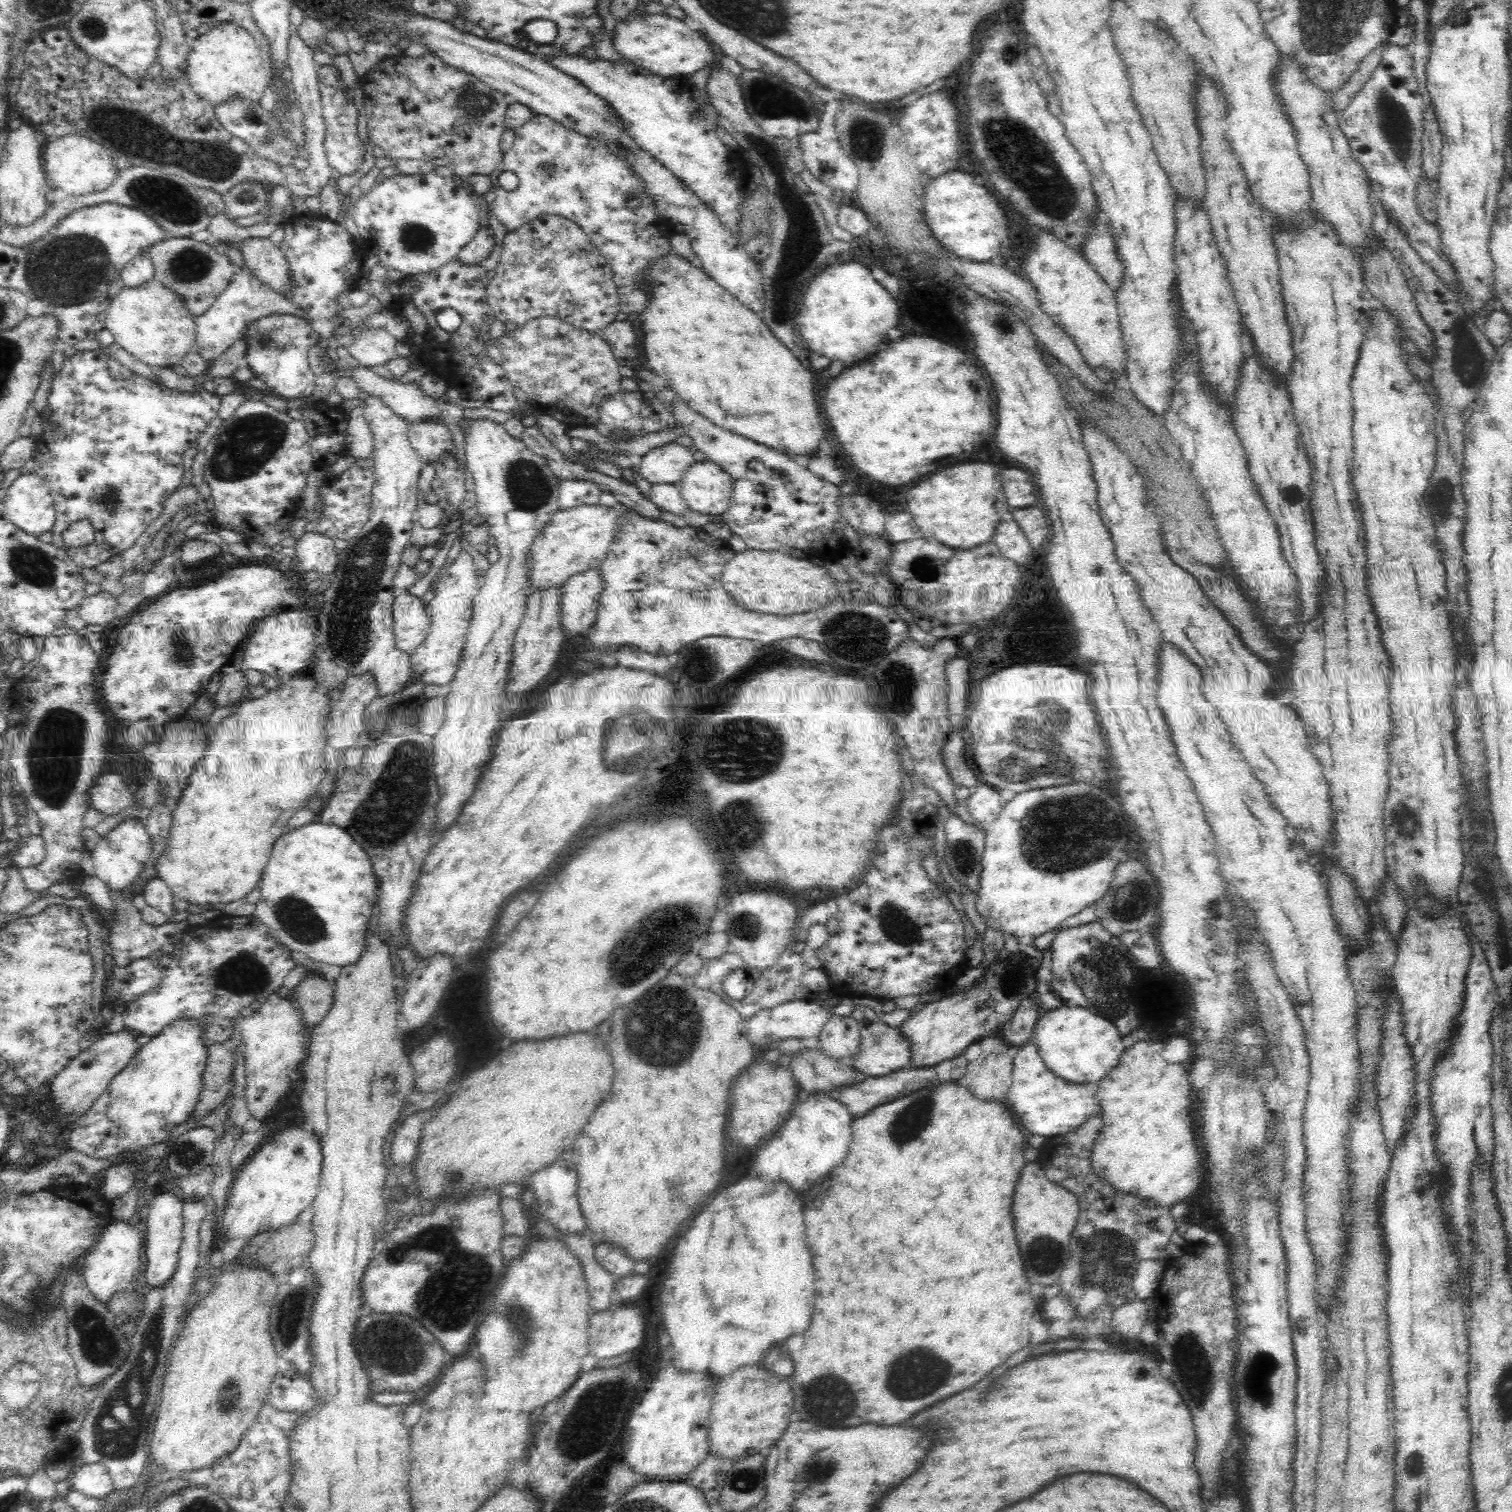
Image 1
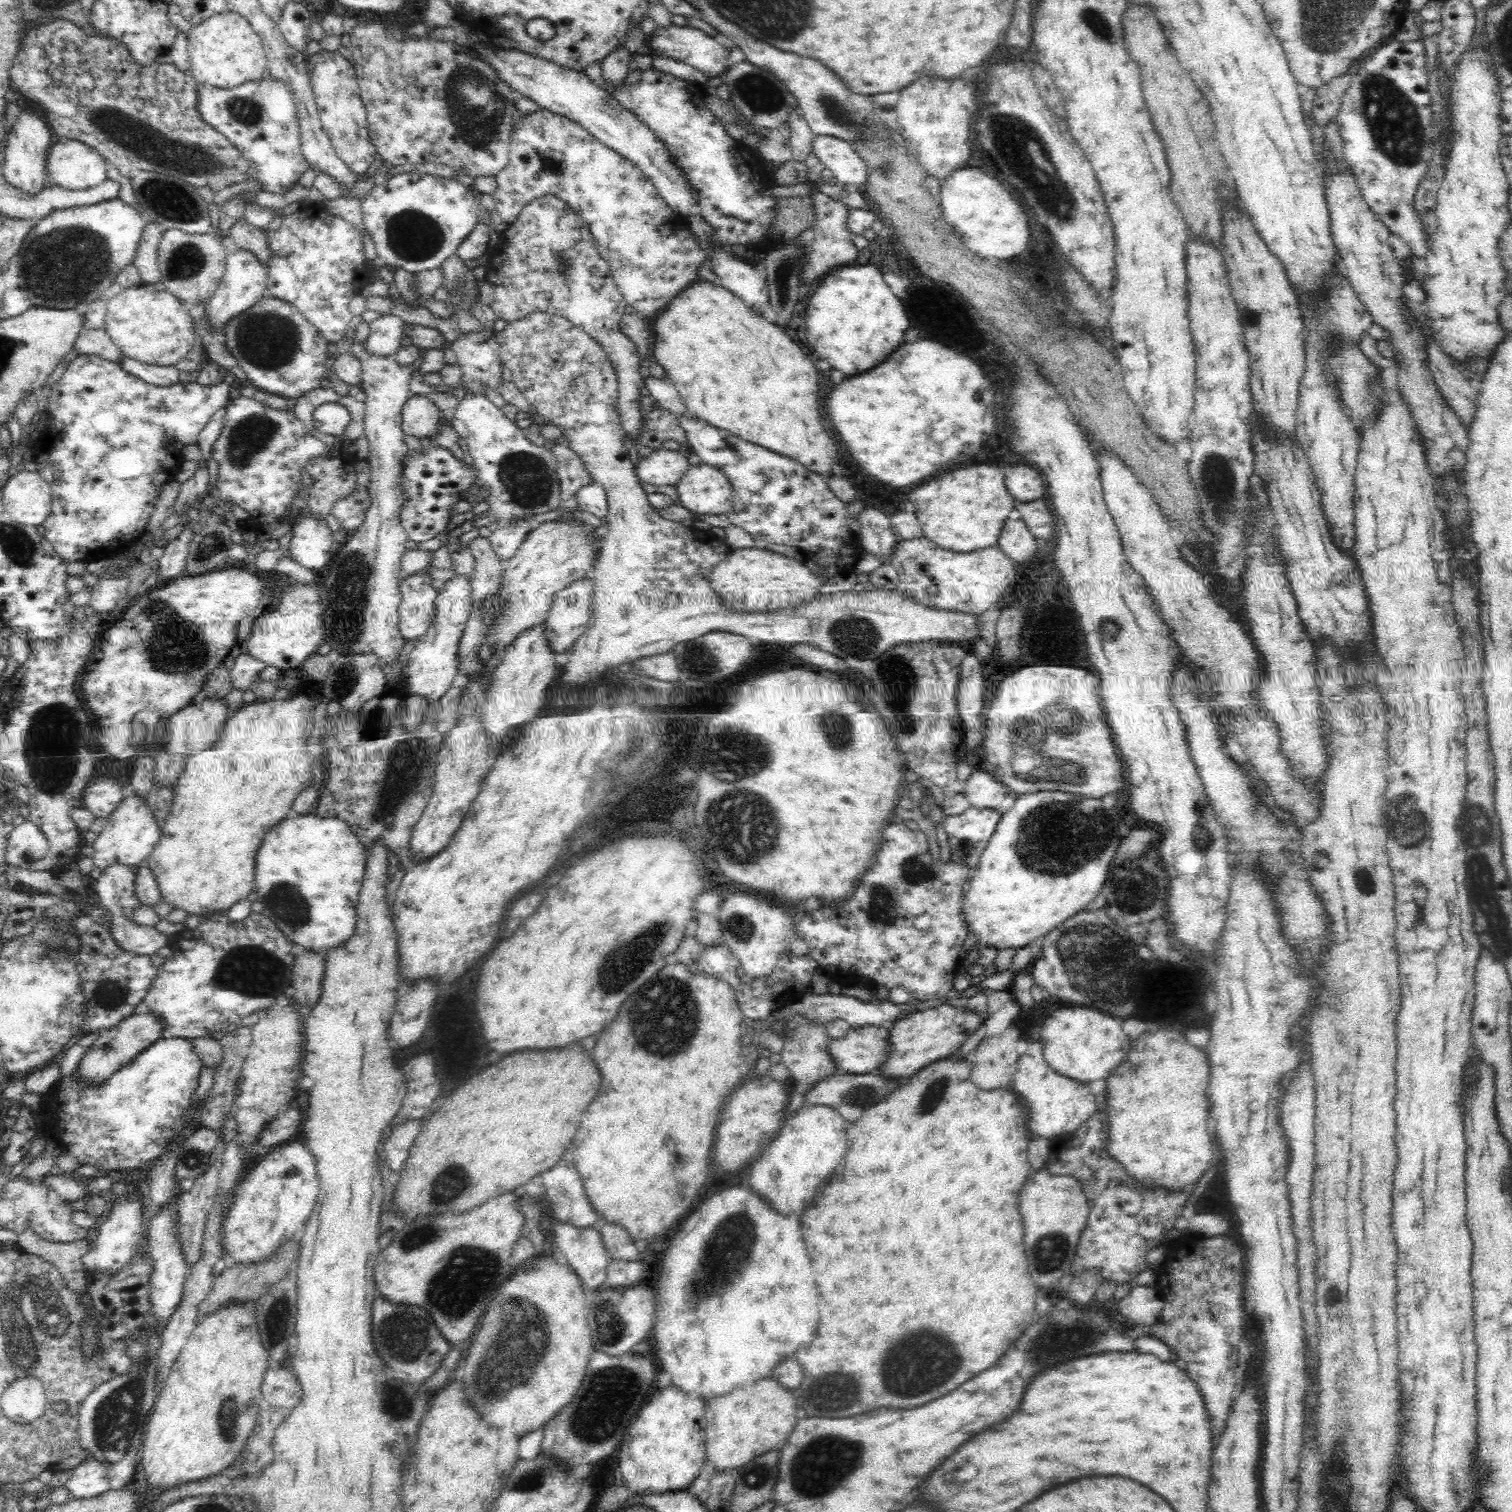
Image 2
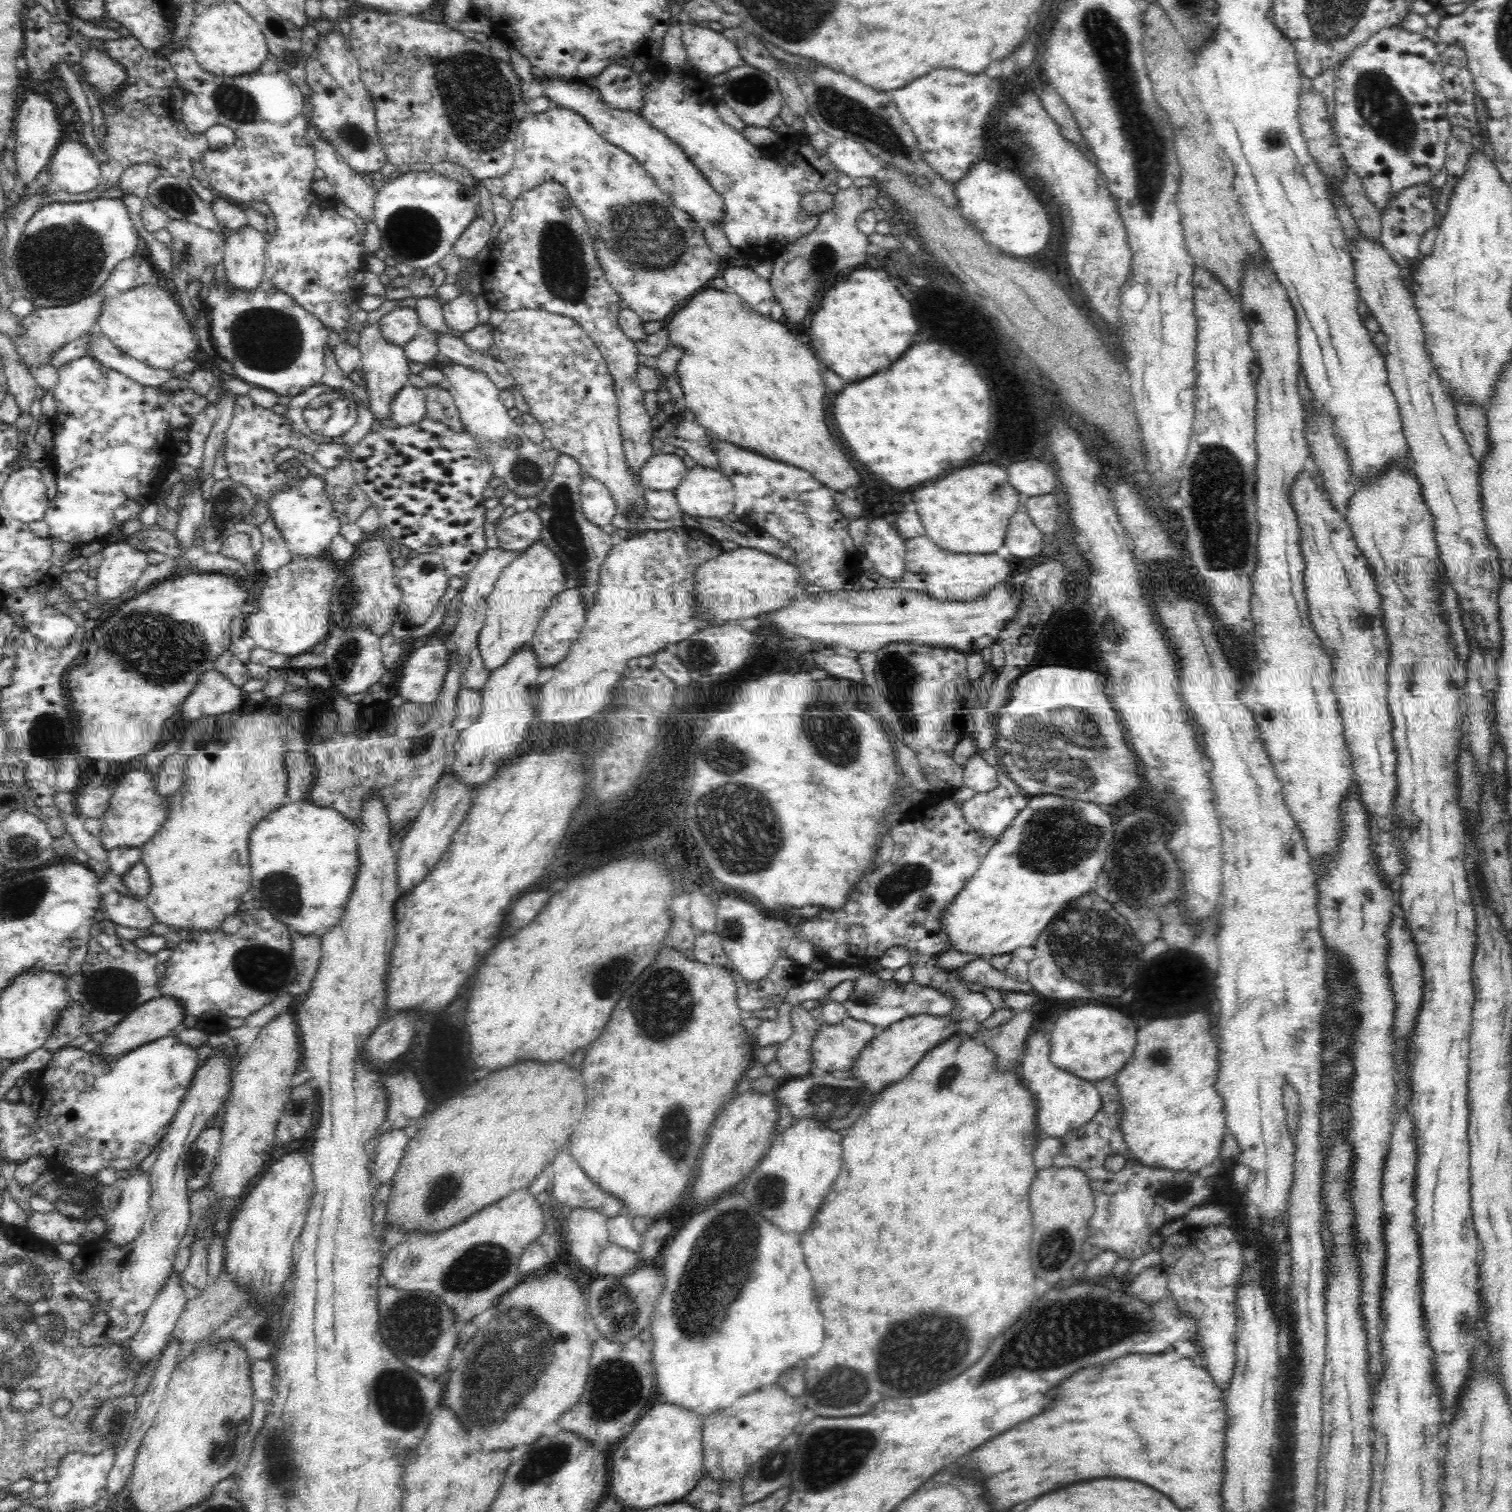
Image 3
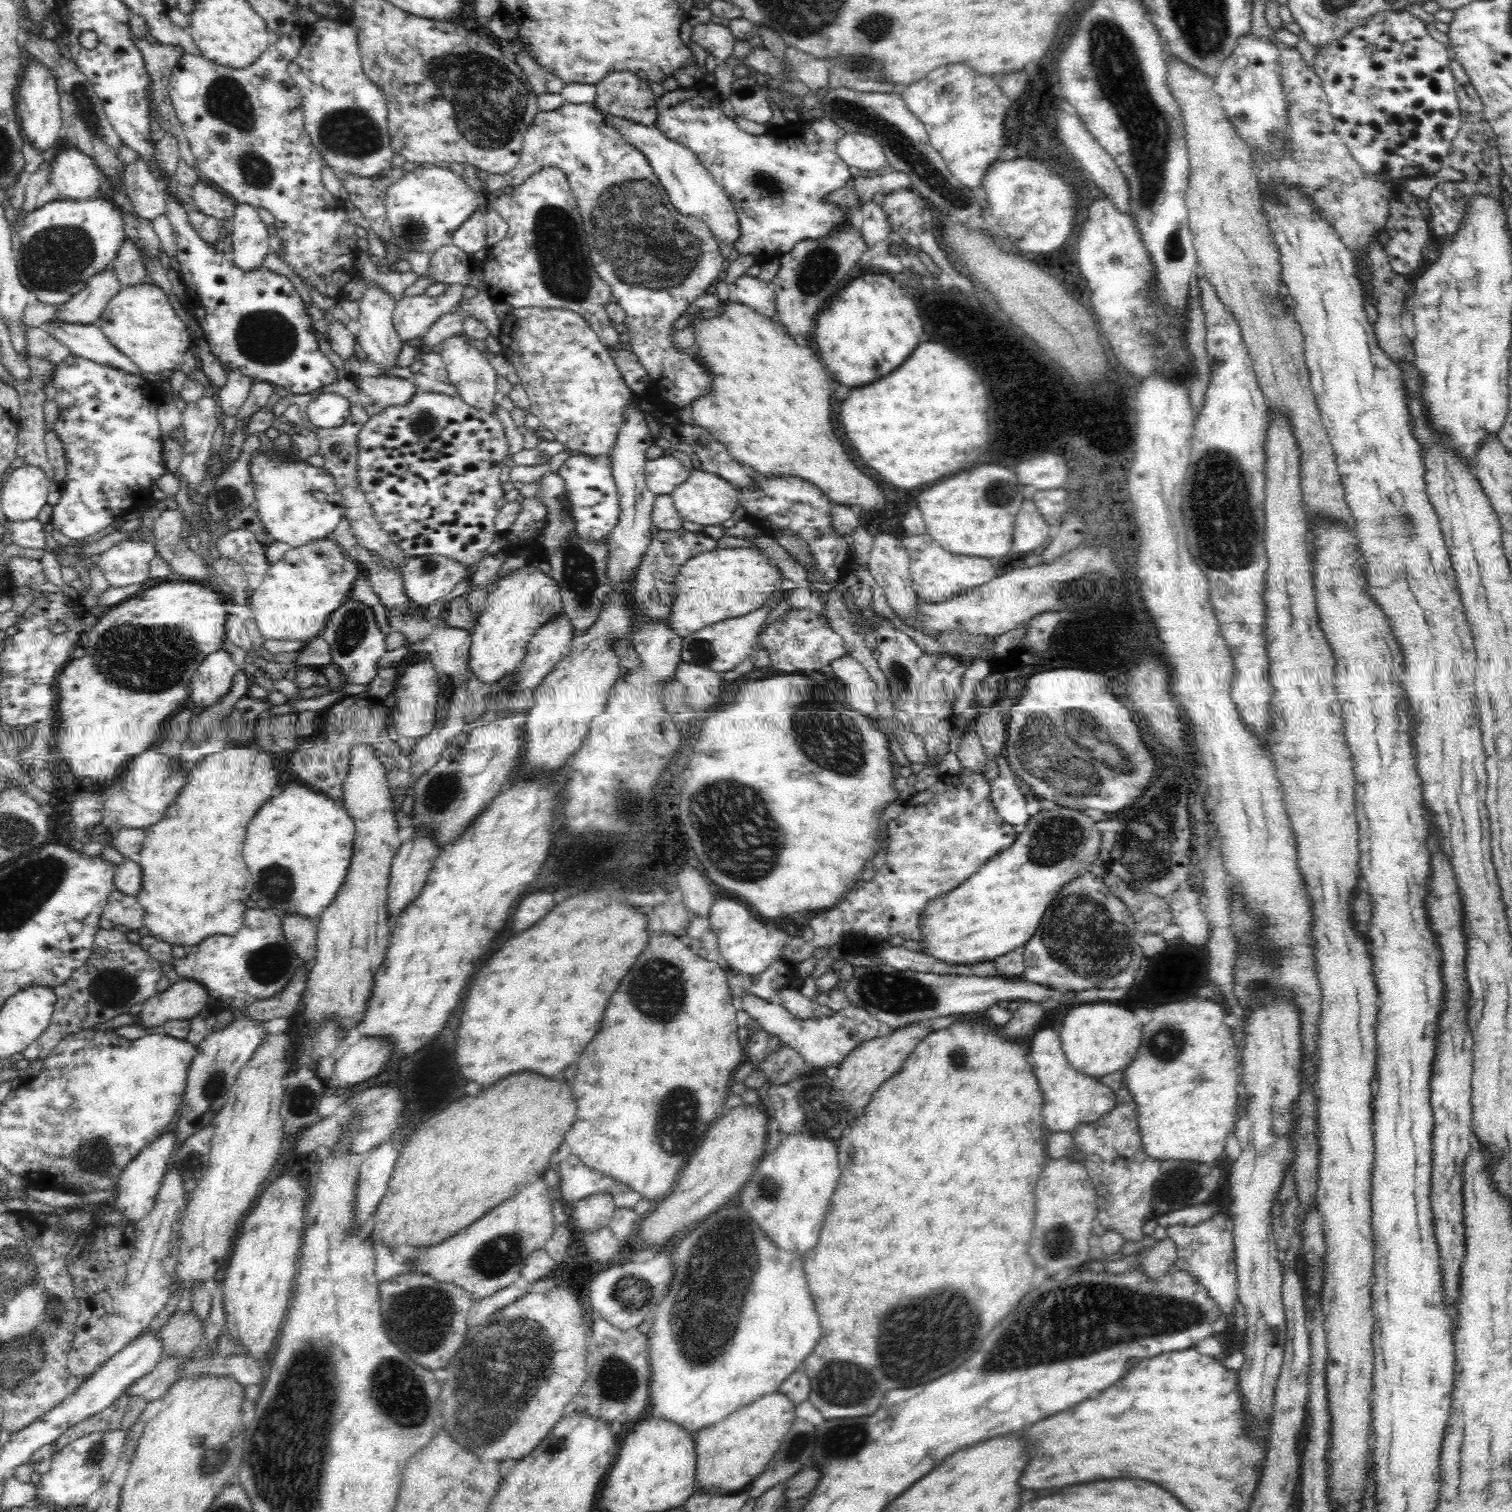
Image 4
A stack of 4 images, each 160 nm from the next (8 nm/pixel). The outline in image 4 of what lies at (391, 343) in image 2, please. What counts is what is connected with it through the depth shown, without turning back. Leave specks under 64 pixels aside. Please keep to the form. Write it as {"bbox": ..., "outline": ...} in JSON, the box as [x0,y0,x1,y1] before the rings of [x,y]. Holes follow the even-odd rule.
{"bbox":[393,296,456,340],"outline":[[[421,296],[404,297],[396,301],[393,312],[393,325],[398,336],[403,340],[420,338],[426,334],[442,315],[451,312],[456,302],[444,300],[446,296],[429,298]]]}

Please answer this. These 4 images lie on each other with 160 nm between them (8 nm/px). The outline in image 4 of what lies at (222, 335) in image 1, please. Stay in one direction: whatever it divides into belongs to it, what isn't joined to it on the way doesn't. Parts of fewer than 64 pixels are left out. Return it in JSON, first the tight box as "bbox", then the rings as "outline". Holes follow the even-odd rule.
{"bbox":[229,203,272,270],"outline":[[[236,203],[232,218],[232,250],[229,256],[240,270],[256,270],[270,253],[268,237],[272,229],[262,223],[258,210],[249,204]]]}

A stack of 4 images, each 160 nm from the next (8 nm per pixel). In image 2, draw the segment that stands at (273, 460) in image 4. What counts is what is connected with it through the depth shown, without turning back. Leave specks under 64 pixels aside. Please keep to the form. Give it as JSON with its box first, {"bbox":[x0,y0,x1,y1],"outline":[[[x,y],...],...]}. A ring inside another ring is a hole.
{"bbox":[289,514,335,570],"outline":[[[311,514],[305,519],[298,521],[295,525],[292,525],[293,533],[289,542],[289,551],[291,552],[290,558],[296,563],[301,564],[304,568],[312,570],[322,570],[324,566],[330,564],[332,557],[335,553],[333,547],[334,539],[329,524],[325,520],[318,520],[312,518]]]}

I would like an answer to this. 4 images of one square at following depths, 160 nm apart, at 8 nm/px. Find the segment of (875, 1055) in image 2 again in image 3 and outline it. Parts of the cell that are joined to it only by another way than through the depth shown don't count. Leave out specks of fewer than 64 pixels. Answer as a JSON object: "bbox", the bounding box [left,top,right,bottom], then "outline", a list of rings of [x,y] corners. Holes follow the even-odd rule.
{"bbox":[812,1018,879,1074],"outline":[[[846,1018],[840,1024],[826,1024],[821,1021],[820,1028],[812,1040],[812,1066],[816,1072],[829,1074],[833,1070],[852,1070],[860,1052],[866,1048],[866,1044],[872,1040],[879,1032],[879,1028],[864,1022]]]}

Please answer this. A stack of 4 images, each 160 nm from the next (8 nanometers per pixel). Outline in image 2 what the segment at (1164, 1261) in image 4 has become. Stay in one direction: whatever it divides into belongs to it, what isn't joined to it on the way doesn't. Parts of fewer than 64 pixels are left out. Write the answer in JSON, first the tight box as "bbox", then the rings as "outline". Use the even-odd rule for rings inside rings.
{"bbox":[1115,1284,1163,1328],"outline":[[[1156,1284],[1138,1285],[1117,1302],[1115,1312],[1129,1324],[1148,1328],[1159,1323],[1163,1306]]]}

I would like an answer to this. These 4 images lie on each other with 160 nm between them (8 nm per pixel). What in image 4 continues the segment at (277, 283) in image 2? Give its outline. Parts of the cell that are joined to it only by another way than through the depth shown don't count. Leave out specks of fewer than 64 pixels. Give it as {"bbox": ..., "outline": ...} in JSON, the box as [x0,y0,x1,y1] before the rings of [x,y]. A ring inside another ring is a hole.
{"bbox":[168,27,363,300],"outline":[[[299,27],[292,32],[290,36],[280,36],[279,39],[273,40],[272,44],[260,54],[260,58],[258,58],[256,62],[248,64],[248,66],[244,66],[244,68],[218,66],[218,64],[206,60],[203,55],[196,56],[195,54],[185,52],[184,56],[181,56],[172,67],[168,92],[170,93],[177,119],[180,121],[184,134],[188,139],[191,153],[196,157],[196,170],[201,177],[207,182],[210,182],[218,190],[221,190],[236,203],[266,208],[267,212],[274,215],[275,221],[278,220],[278,222],[285,224],[286,227],[281,233],[281,240],[284,244],[284,248],[282,248],[280,254],[276,252],[278,257],[282,258],[282,260],[292,268],[294,274],[296,274],[301,281],[308,283],[308,285],[315,288],[322,296],[337,300],[342,296],[343,289],[358,276],[358,271],[355,269],[354,262],[363,244],[356,235],[356,225],[344,228],[345,223],[351,223],[344,209],[343,198],[336,200],[334,195],[325,189],[324,183],[321,181],[322,176],[320,168],[322,168],[322,157],[318,149],[314,147],[314,143],[312,143],[308,131],[304,128],[304,115],[302,112],[303,108],[300,104],[300,91],[298,91],[296,83],[292,81],[292,77],[290,77],[290,73],[287,71],[288,65],[300,54],[300,48],[303,46],[302,31],[303,27]]]}

